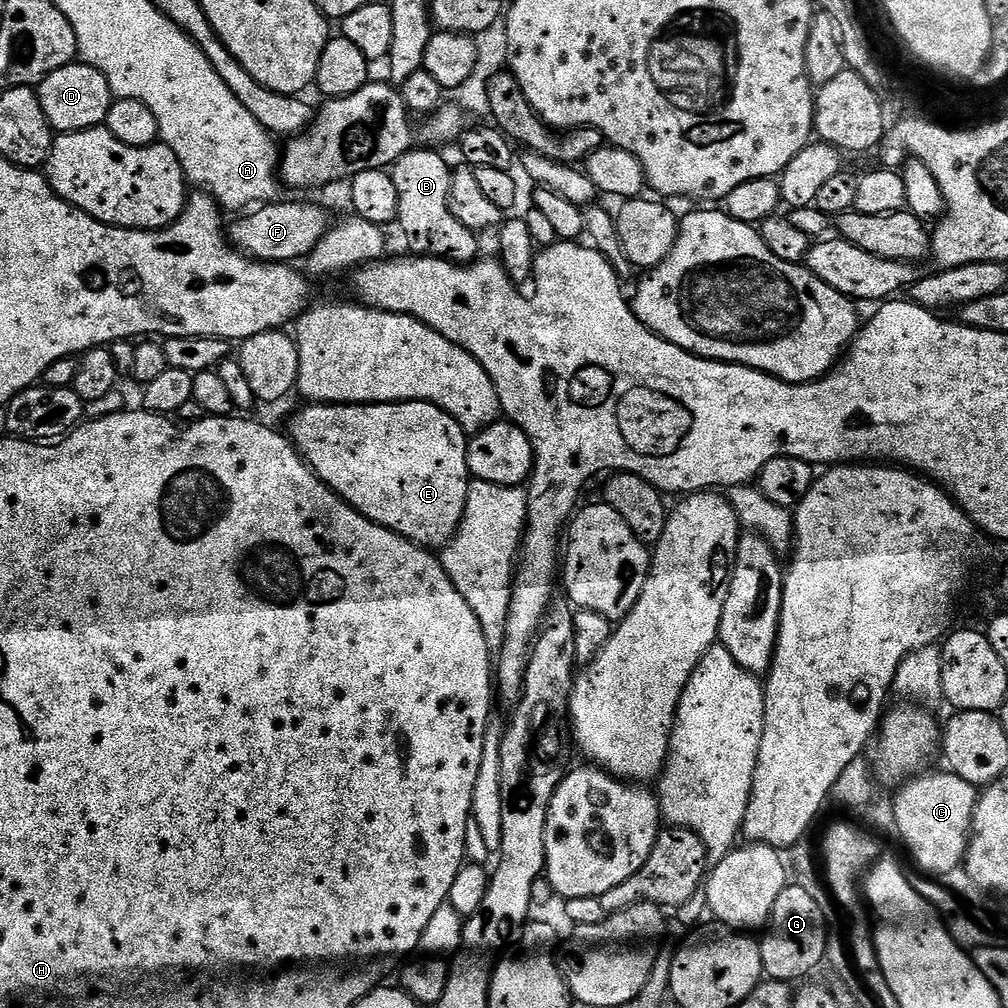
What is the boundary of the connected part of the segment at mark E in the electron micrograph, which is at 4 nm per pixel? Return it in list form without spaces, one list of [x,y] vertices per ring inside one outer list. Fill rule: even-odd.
[[[402,400],[399,404],[314,404],[309,403],[292,420],[290,439],[296,445],[296,451],[304,457],[306,463],[312,468],[312,473],[322,482],[330,486],[354,510],[358,510],[366,518],[370,518],[378,526],[388,528],[413,540],[421,548],[429,550],[443,549],[456,532],[456,527],[462,522],[468,498],[468,485],[470,473],[468,471],[468,441],[464,436],[465,425],[459,424],[449,412],[443,412],[437,404],[428,404],[425,400]]]

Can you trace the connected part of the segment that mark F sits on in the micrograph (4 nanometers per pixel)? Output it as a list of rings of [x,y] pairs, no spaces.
[[[296,200],[284,203],[265,203],[247,214],[241,215],[244,216],[241,220],[236,220],[233,224],[231,221],[226,232],[229,241],[245,256],[254,260],[262,260],[270,264],[303,261],[312,253],[314,246],[318,246],[318,242],[322,242],[322,238],[328,233],[330,227],[328,212],[316,204],[299,204]]]

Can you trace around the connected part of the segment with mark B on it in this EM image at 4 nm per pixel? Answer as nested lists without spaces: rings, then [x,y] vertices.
[[[417,146],[391,165],[394,186],[398,190],[398,228],[404,231],[413,253],[437,256],[453,264],[471,264],[481,255],[477,233],[470,231],[450,210],[450,182],[452,170],[440,157],[439,151]]]

